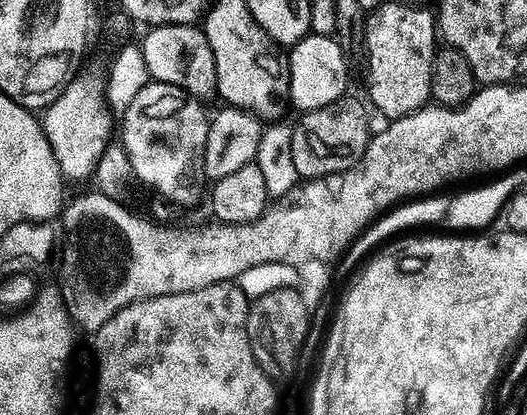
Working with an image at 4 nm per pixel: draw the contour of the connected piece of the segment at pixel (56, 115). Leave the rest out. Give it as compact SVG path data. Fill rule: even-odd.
M84 75L74 76L73 81L66 86L59 98L44 109L40 117L41 125L51 144L58 170L66 181L85 180L94 175L100 156L111 141L109 135L109 118L111 112L106 105L102 87L93 80L83 78Z

